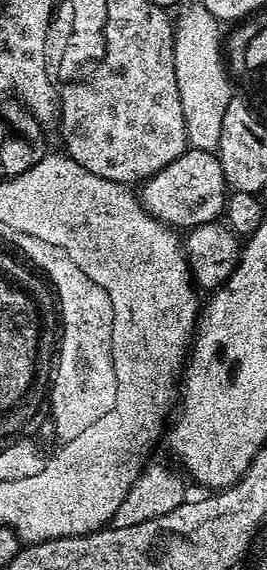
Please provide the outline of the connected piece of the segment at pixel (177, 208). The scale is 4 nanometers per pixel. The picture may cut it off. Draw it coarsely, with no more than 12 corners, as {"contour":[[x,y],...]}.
{"contour":[[189,148],[148,178],[145,211],[170,228],[226,213],[214,151]]}

